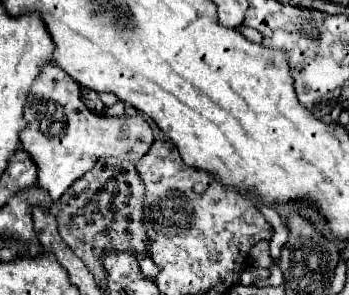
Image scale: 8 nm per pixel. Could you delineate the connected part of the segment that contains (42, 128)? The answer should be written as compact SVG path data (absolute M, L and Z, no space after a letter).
M55 63L41 67L33 89L29 91L23 117L27 125L19 133L21 145L39 167L39 187L43 187L55 201L75 179L91 171L101 159L113 157L137 163L153 145L153 131L143 115L107 117L89 111L81 101L81 85L69 79L69 75L65 75Z

